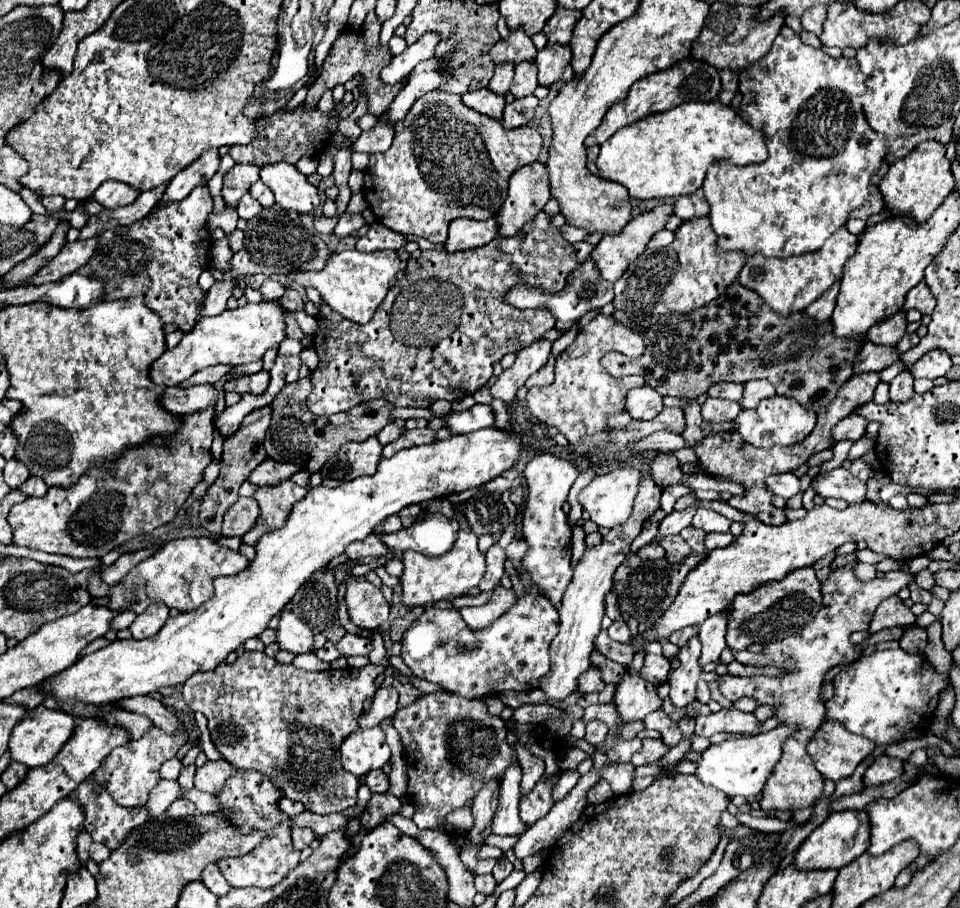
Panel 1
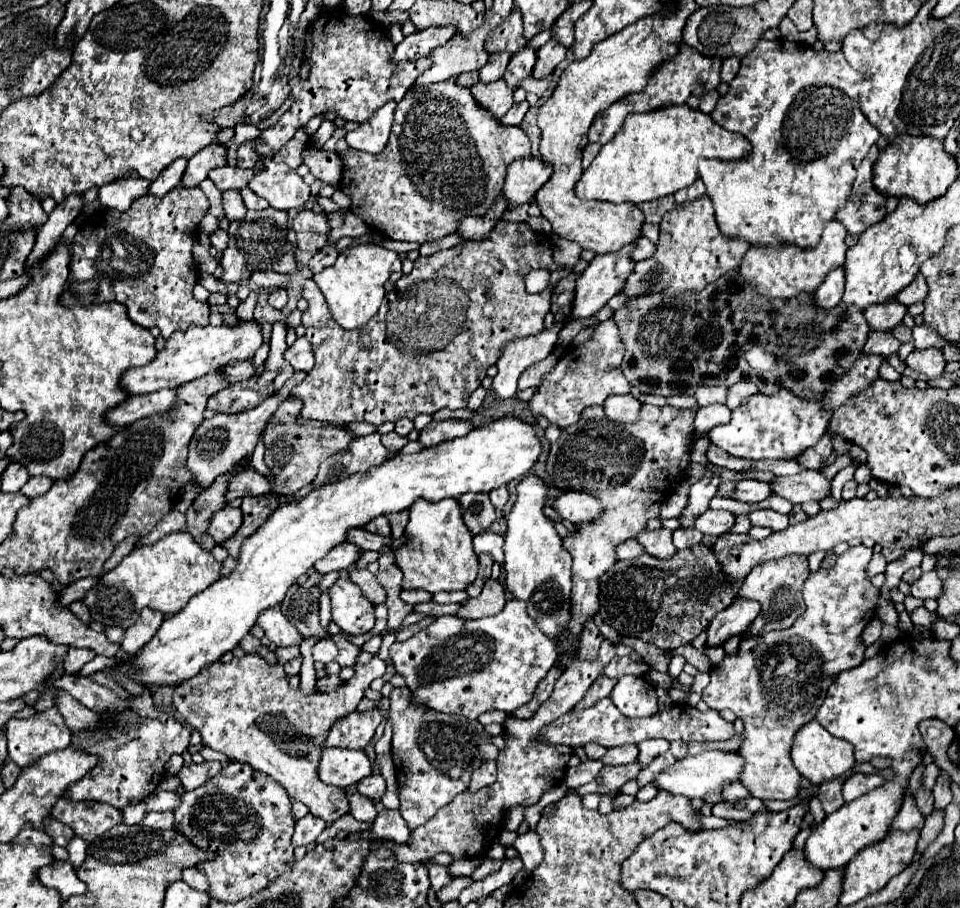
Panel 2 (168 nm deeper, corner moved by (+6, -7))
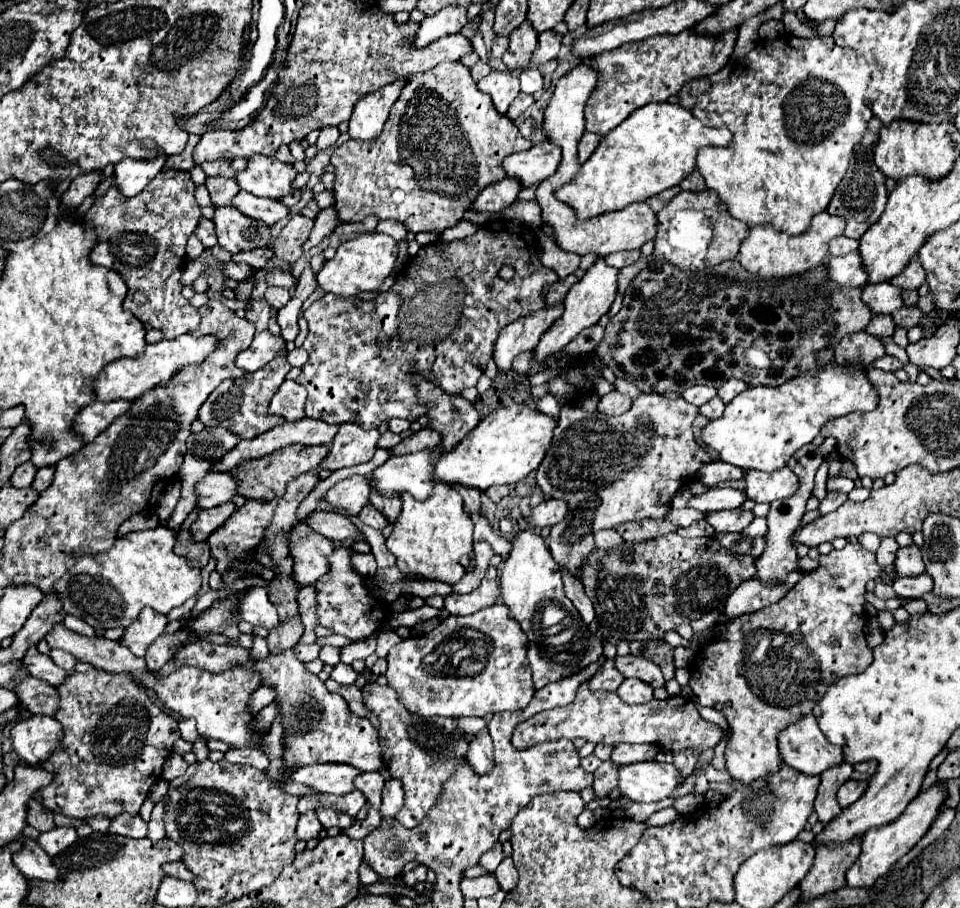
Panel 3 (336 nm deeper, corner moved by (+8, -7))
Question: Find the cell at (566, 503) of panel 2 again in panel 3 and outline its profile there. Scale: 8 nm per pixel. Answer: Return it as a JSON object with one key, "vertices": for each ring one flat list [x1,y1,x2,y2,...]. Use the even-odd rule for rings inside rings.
{"vertices":[[548,500,542,502,540,506,532,508,532,516,528,518,528,524,534,528,542,526,554,526,560,520,564,520,568,514,568,502,564,500]]}

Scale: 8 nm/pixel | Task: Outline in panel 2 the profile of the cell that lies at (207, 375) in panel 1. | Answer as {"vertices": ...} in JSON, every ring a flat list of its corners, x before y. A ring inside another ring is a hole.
{"vertices":[[248,358,246,362,236,362,236,364,230,364,224,368,224,378,228,378,230,382,242,382,250,376,256,374,256,368,254,368,254,362,252,358]]}

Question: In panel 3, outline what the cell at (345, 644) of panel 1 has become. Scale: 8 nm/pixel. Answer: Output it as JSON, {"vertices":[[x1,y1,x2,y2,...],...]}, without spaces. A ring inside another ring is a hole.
{"vertices":[[308,644,308,646,296,646,296,656,300,662,312,662,320,656,320,646,318,644]]}

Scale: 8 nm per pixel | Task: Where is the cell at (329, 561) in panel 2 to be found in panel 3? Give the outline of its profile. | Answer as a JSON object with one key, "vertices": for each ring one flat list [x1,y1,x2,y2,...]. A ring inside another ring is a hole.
{"vertices":[[300,522,294,526,290,550,290,556,294,558,294,580,306,586,314,584,328,572,328,558,336,546,332,540,316,534,312,528]]}

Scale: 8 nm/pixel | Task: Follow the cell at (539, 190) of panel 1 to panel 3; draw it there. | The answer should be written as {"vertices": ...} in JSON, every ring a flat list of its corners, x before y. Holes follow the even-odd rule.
{"vertices":[[552,142,532,146,528,152,510,154,504,158,504,170,508,178,518,178,524,188,540,184,552,176,560,164,560,148]]}

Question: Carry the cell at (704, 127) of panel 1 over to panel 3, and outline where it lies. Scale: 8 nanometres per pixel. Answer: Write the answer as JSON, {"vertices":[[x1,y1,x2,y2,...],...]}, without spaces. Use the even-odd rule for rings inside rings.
{"vertices":[[670,102,646,104,640,110,634,110,620,126,616,126,610,134,606,134,600,140,596,152,582,164,580,172,568,184,556,190,556,196,558,200,570,204,578,212,578,218,592,218,604,212,622,210,632,202,644,202,646,198,656,196,662,190,680,184,696,168,696,152,700,148,704,146,726,148,730,146,730,142,732,142,732,132,728,128,708,128,698,118,694,118,690,110,682,108,680,104,670,104]]}

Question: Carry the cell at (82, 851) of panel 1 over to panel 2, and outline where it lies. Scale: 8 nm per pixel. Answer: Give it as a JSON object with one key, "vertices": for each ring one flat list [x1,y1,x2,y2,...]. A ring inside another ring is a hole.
{"vertices":[[46,818,46,822,42,824,42,828,46,828,46,832,50,832,50,838,54,840,54,844,58,844,58,846,66,846,68,842,70,842,70,838,74,836,74,832,66,826,66,824,62,824,62,822,58,822,56,818]]}

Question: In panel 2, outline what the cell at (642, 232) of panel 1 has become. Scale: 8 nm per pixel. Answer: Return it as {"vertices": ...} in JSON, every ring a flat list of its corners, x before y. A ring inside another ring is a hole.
{"vertices":[[632,244,624,246,622,250,618,250,614,254,598,254,598,256,594,256,594,260,588,264,588,268,576,280,576,294,574,294,572,312,570,312,568,320,582,320,582,318,594,316,600,308,606,306,606,302,612,296,618,294,618,290,624,288,626,278,634,270,634,262,630,260,630,250,632,250]]}

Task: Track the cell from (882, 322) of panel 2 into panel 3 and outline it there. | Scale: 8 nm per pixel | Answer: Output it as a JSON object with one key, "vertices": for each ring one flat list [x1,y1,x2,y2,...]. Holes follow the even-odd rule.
{"vertices":[[880,282,862,288,862,300,872,310,872,314,892,314,902,308,902,292,890,282]]}

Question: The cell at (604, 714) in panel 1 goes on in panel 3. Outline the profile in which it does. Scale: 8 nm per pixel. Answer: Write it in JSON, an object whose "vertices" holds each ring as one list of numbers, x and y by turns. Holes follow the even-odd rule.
{"vertices":[[582,684,572,704,540,712,532,716,528,722,516,726,512,744,518,750,526,750,530,746,560,738,568,740,582,738,586,742,610,746,628,742,628,744,656,744,662,746,666,752,678,752,684,748,696,748,702,752,706,748,714,748,722,740,722,736,724,730,718,724,704,720,690,698,670,696,666,700,652,700,642,706,628,706,612,692,590,692,588,684]]}

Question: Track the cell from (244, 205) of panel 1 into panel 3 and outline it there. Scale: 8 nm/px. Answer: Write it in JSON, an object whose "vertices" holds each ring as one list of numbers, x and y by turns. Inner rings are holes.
{"vertices":[[208,178,206,188,208,188,212,204,216,208,232,206,232,198,236,196,236,192,240,192,234,178]]}

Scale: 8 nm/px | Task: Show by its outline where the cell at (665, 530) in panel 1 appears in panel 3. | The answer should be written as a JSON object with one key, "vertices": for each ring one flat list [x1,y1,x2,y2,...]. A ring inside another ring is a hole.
{"vertices":[[708,462,704,468,700,468,700,474,696,474,698,482,706,488,714,488,718,482,724,480,738,480,744,476,744,470,728,464,728,462]]}

